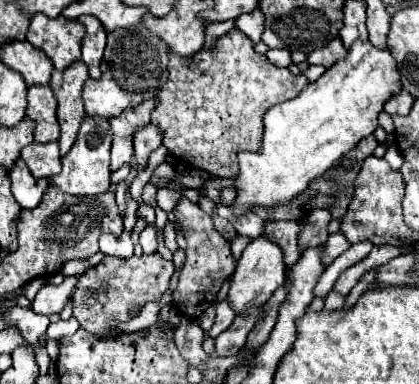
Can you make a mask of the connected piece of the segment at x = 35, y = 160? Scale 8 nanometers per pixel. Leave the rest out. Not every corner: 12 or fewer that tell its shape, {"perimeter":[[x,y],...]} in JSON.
{"perimeter":[[32,142],[22,150],[34,178],[62,168],[58,142]]}

